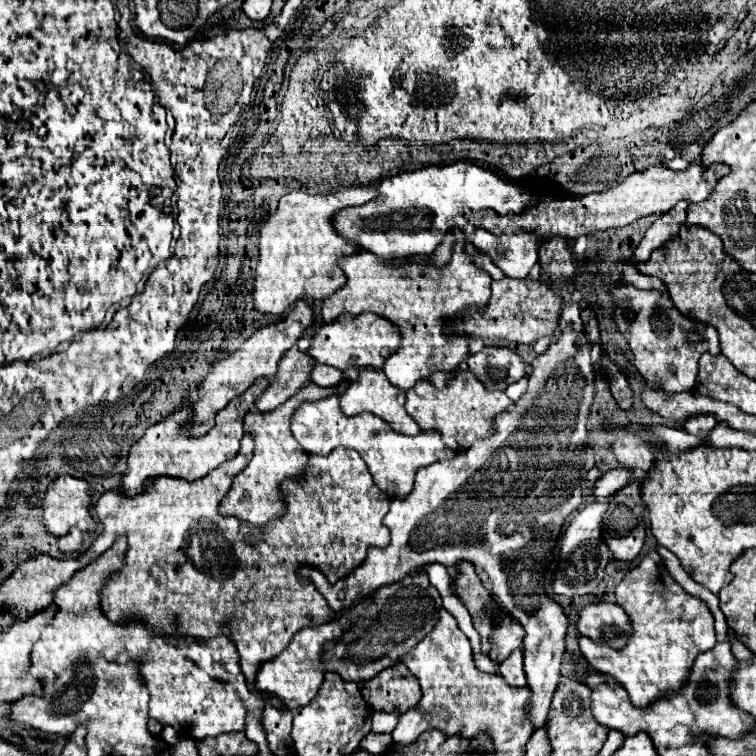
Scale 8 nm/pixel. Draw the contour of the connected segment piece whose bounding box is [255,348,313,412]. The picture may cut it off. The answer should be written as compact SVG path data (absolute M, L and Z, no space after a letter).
M297 348L285 352L283 358L279 360L277 374L269 380L267 388L257 398L255 408L259 412L271 412L277 406L285 404L285 400L295 396L301 390L303 382L309 380L311 368L313 368L313 360L305 352L299 352Z

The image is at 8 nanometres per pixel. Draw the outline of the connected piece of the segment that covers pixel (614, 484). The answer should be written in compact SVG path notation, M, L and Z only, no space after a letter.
M623 468L623 470L609 470L607 474L603 474L599 478L599 482L593 486L593 496L595 498L609 498L613 496L621 486L625 486L627 482L633 480L633 472Z

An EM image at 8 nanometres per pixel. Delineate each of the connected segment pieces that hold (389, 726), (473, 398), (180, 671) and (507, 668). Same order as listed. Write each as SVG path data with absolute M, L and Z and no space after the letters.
M375 712L373 732L393 732L397 720L399 720L399 712Z
M457 370L451 380L447 380L443 389L432 387L428 379L421 379L411 390L407 390L407 414L419 424L421 430L439 430L443 442L453 452L467 450L475 440L487 438L495 432L493 420L497 414L505 412L511 406L511 400L501 390L485 388L473 372Z
M151 644L139 662L139 674L151 694L149 718L173 726L183 738L205 740L223 732L243 730L245 708L231 684L207 676L191 660L181 660L181 650L171 644Z
M515 652L515 656L509 656L501 666L499 672L507 680L507 684L523 688L527 684L525 672L523 672L523 652Z

